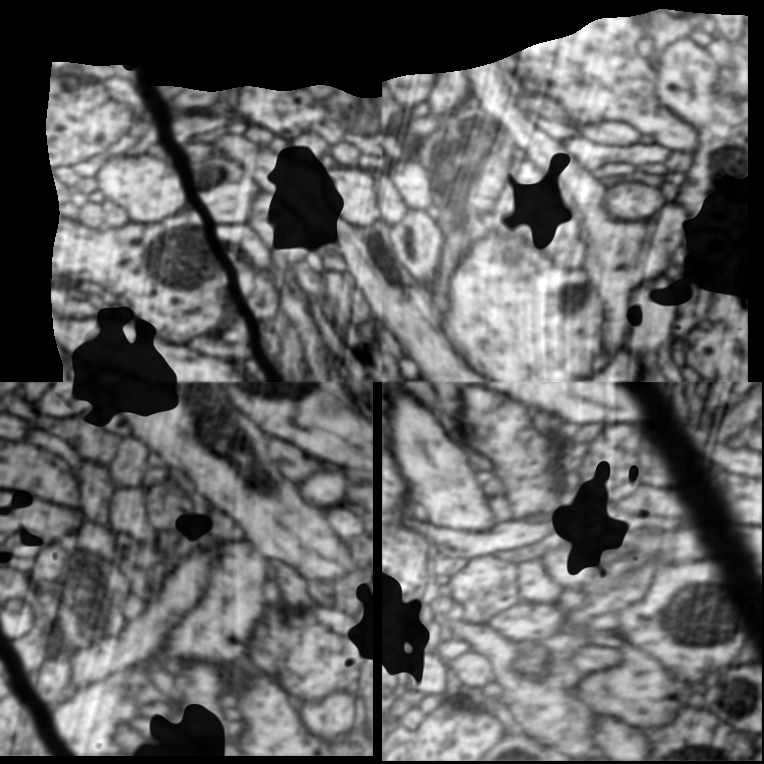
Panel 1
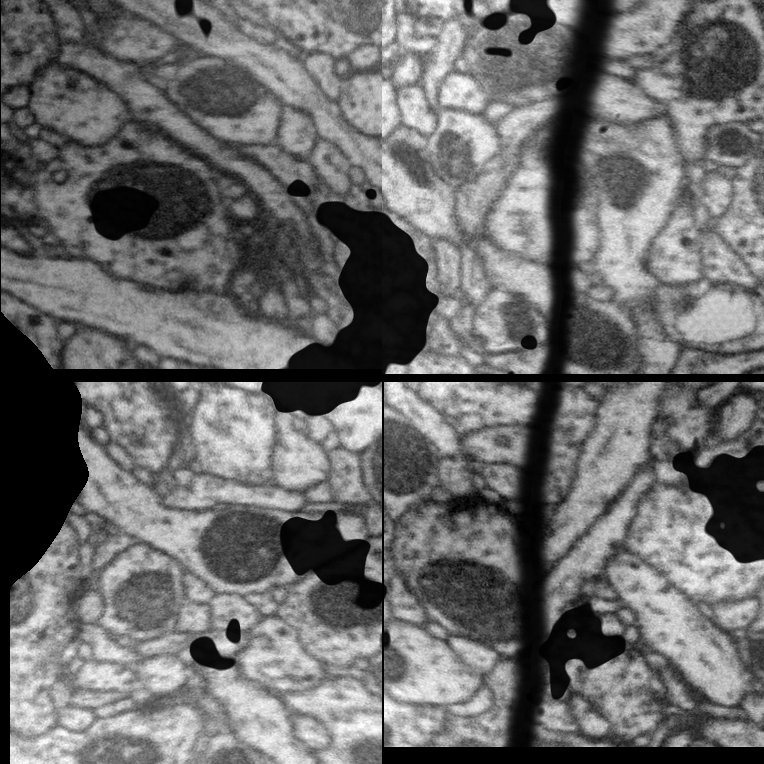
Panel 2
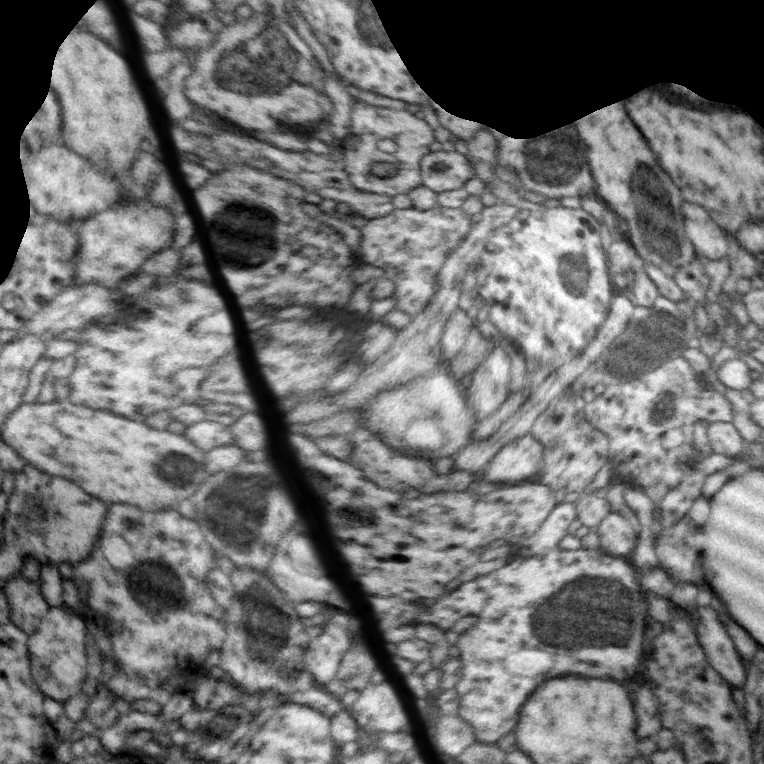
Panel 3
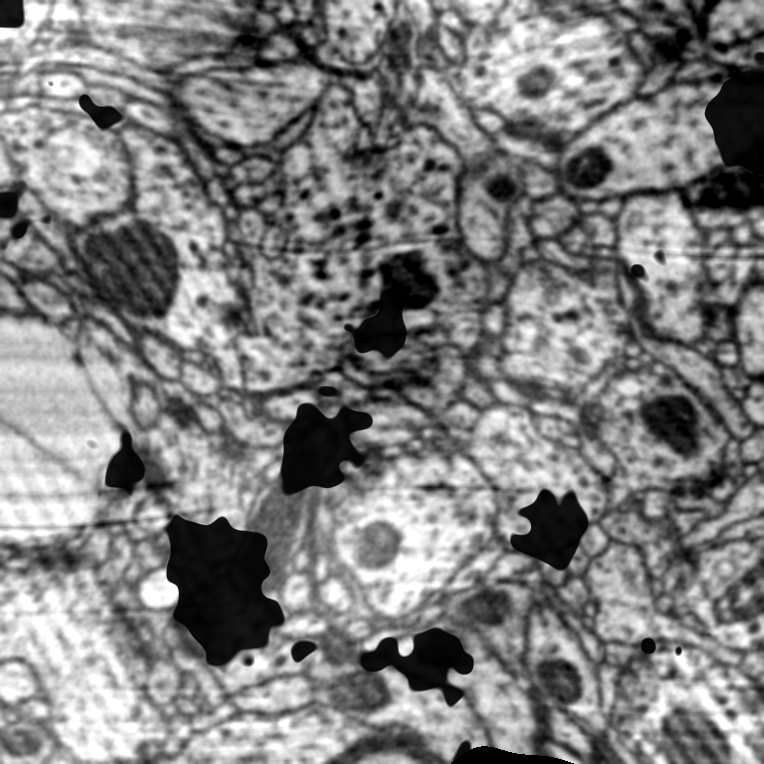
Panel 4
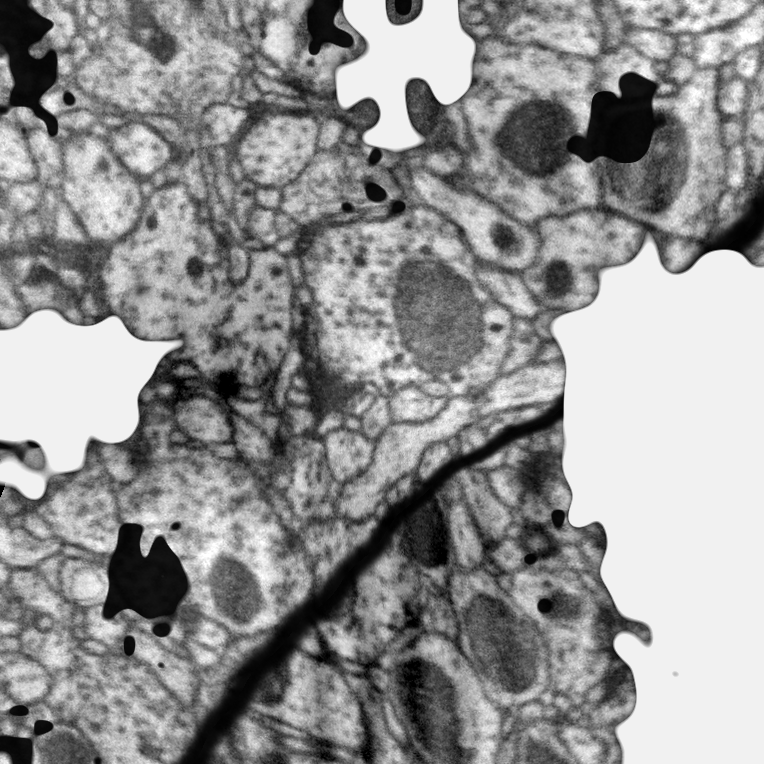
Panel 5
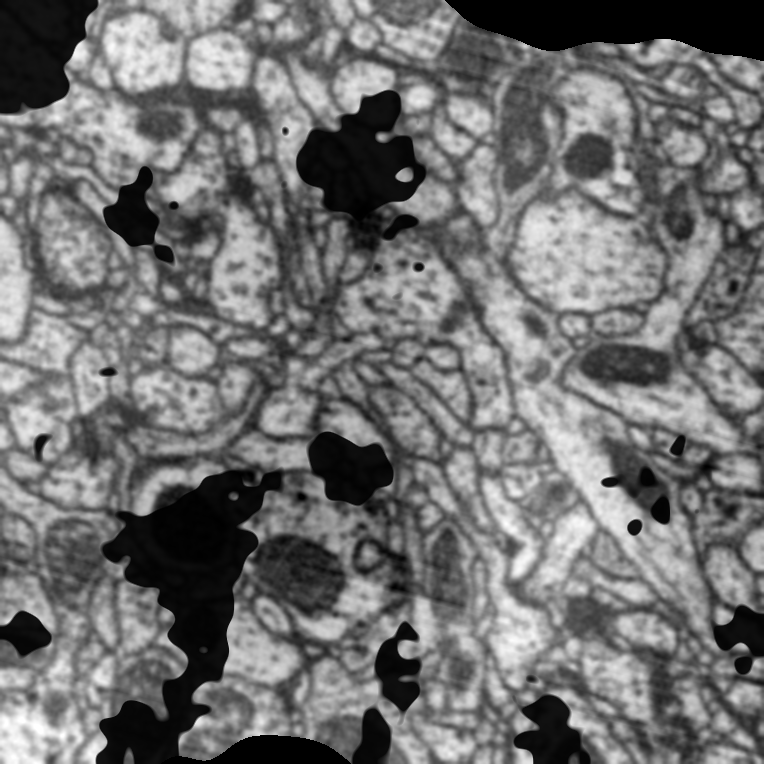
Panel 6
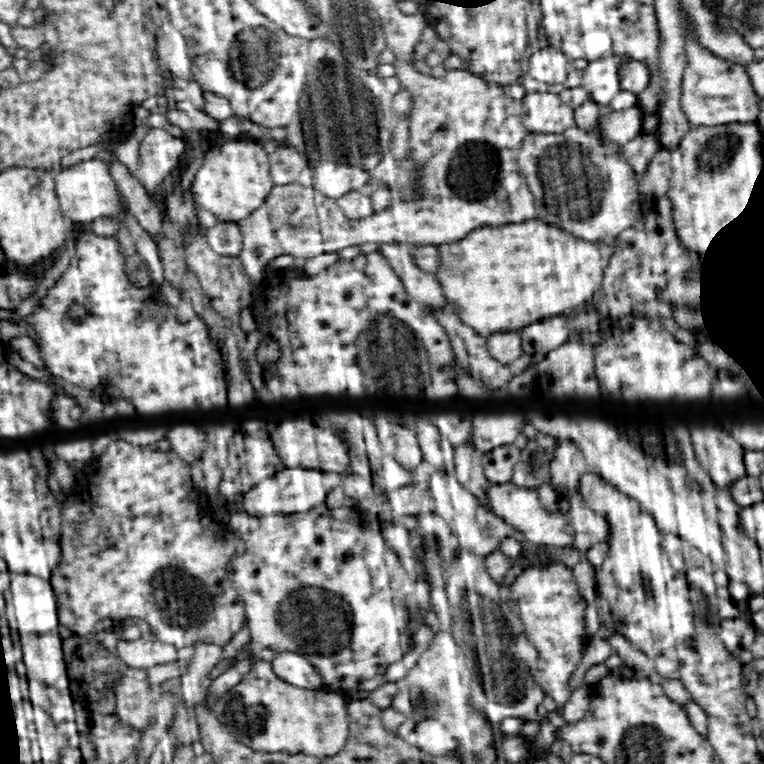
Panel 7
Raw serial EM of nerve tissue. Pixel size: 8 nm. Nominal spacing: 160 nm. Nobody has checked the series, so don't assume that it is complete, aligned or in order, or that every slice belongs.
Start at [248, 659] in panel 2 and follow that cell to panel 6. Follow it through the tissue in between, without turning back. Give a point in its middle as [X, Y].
[138, 603]

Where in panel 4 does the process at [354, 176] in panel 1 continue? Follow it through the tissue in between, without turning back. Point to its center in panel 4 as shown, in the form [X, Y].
[249, 107]

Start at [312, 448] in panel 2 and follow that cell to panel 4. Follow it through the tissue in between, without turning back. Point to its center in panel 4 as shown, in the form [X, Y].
[163, 359]

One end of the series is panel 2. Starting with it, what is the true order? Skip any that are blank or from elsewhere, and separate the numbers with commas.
2, 1, 6, 7, 5, 3, 4

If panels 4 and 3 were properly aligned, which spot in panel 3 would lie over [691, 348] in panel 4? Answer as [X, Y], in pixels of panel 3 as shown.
[199, 290]

